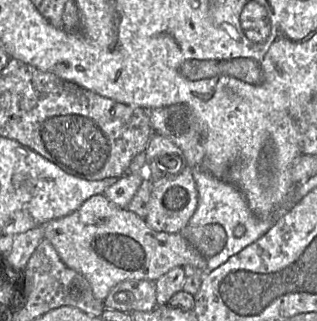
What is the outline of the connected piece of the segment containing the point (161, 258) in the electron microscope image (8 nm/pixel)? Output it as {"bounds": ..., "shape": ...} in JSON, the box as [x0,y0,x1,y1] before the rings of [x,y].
{"bounds":[38,194,207,302],"shape":[[[102,194],[90,197],[74,212],[38,227],[42,227],[44,239],[50,241],[63,263],[83,275],[94,297],[102,302],[116,284],[125,280],[156,281],[177,266],[193,266],[206,271],[207,259],[182,234],[155,231],[144,218],[115,205]]]}

